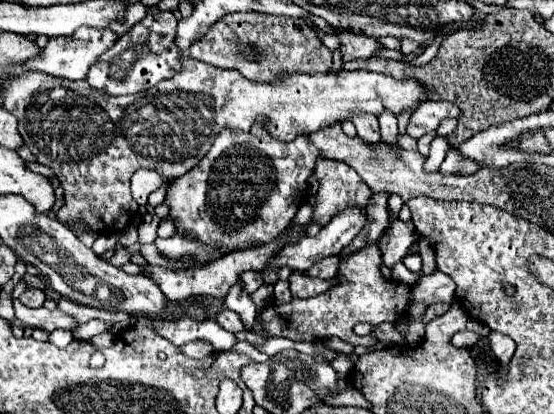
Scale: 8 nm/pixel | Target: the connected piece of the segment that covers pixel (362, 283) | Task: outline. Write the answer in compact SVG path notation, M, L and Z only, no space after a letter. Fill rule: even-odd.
M367 245L361 253L353 253L349 261L339 263L339 271L335 275L335 285L325 293L319 293L309 299L293 297L289 303L271 303L261 309L259 321L265 333L271 337L285 337L291 341L315 341L315 339L329 339L337 335L339 339L351 343L354 347L372 347L378 341L373 333L358 336L353 333L357 323L369 323L377 327L381 321L397 321L397 317L405 317L409 305L417 299L427 305L431 303L453 303L455 301L455 283L441 271L419 281L415 291L399 281L383 279L381 275L381 247Z

